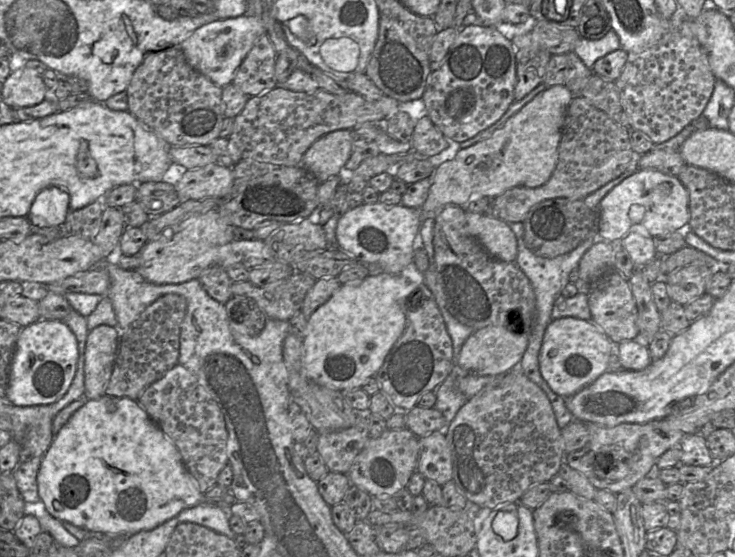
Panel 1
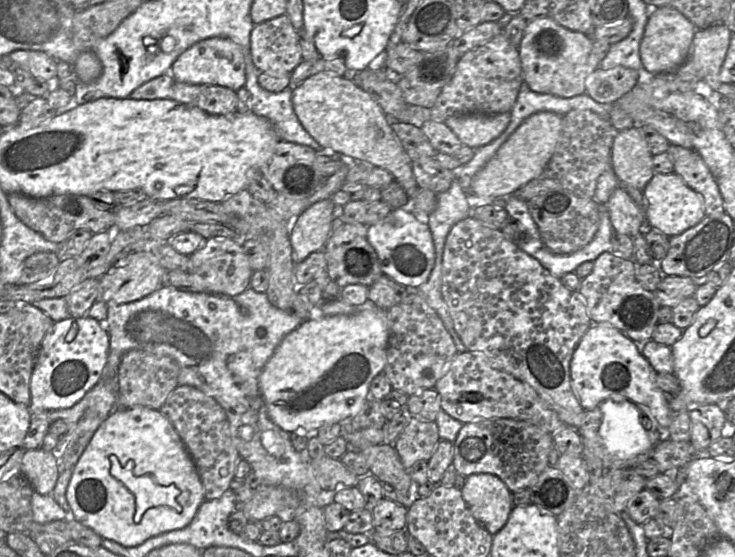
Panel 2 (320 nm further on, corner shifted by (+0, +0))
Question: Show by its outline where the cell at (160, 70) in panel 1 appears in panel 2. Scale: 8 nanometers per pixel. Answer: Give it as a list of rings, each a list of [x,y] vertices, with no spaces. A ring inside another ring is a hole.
[[[175,81],[169,98],[182,104],[200,108],[210,115],[236,113],[236,92],[220,85],[188,84]]]

